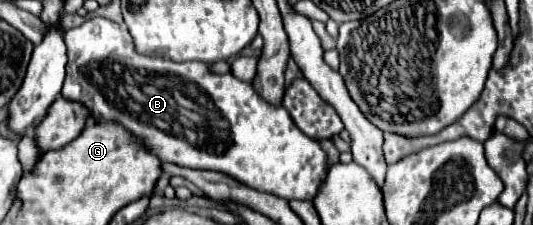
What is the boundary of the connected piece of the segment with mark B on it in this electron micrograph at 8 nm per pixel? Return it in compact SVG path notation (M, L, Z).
M88 18L82 26L74 28L74 30L68 30L68 34L64 34L64 40L66 40L66 46L68 46L68 66L66 66L66 82L64 82L64 88L62 88L62 96L68 98L68 100L76 100L76 102L82 102L84 106L88 106L92 110L92 118L94 120L114 120L114 122L120 122L124 128L128 128L134 136L142 138L142 142L146 144L148 150L152 150L158 158L162 158L162 162L172 162L172 164L178 164L178 166L186 166L186 168L200 168L200 170L216 170L216 172L224 172L232 178L236 178L238 182L250 186L254 184L252 188L254 190L264 190L268 194L274 194L274 196L280 196L284 200L314 200L314 196L318 194L320 190L320 184L324 182L326 178L326 172L328 172L328 158L326 158L326 152L320 150L320 142L318 140L312 140L308 138L302 130L298 130L298 126L294 124L294 120L290 118L288 110L284 110L282 106L274 106L270 102L266 102L252 86L251 82L244 82L244 80L238 80L236 76L232 74L214 74L208 70L208 66L204 62L172 62L168 58L160 58L160 56L144 56L144 54L138 54L136 48L134 48L134 42L132 42L132 36L128 32L126 26L120 26L112 20L106 20L106 18Z

